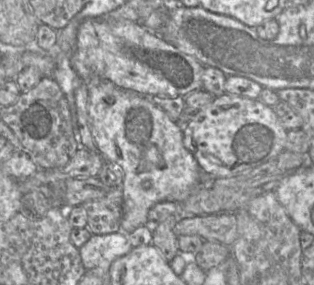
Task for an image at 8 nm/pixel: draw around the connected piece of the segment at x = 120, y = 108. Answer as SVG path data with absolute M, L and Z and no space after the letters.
M109 80L89 87L89 126L97 151L105 162L120 165L124 171L122 181L123 216L121 231L131 233L136 228L149 223L149 211L158 202L181 203L201 184L200 166L183 144L183 126L172 120L165 111L153 103L149 97L132 90L117 87Z

